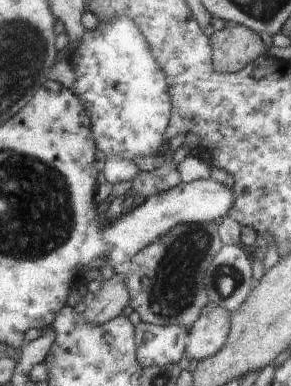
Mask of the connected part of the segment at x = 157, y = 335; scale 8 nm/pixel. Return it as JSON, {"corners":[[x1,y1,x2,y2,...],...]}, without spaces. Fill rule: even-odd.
{"corners":[[140,322,135,330,136,357,141,368,179,364,187,353,188,331,185,326]]}

